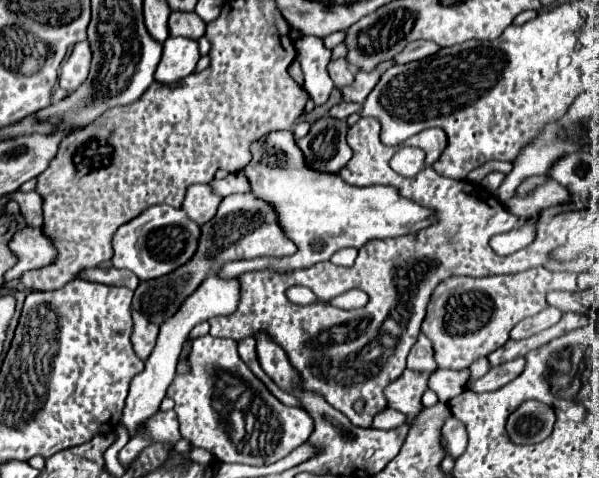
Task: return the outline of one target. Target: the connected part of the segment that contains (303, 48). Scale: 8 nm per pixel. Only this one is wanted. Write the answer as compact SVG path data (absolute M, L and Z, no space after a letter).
M303 36L295 42L295 50L305 76L303 88L309 92L317 106L327 102L329 92L333 90L333 82L327 74L329 50L323 46L323 40L315 36Z

